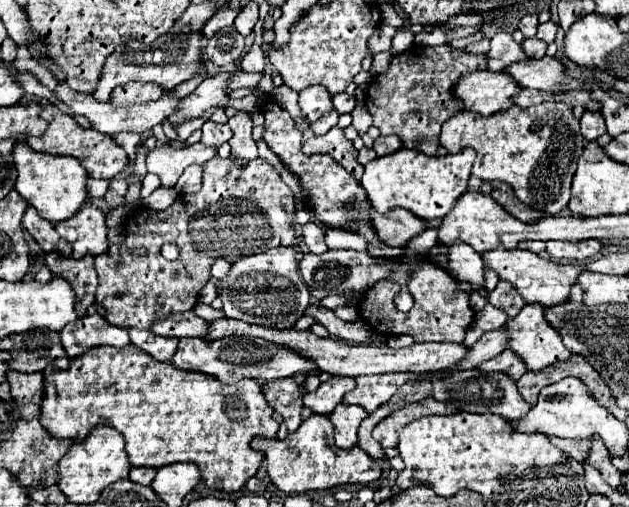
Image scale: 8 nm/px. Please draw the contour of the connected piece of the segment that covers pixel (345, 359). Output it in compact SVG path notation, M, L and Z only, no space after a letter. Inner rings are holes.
M216 319L208 323L208 333L204 335L206 341L216 341L222 337L258 337L274 345L288 345L288 349L296 349L296 353L304 353L320 371L330 375L342 375L342 377L358 377L358 375L380 375L380 373L396 373L396 371L412 371L412 373L432 373L442 371L446 367L452 367L460 363L460 359L466 355L464 345L454 343L414 343L412 347L404 349L390 349L386 343L362 343L362 345L350 345L344 341L336 341L332 337L324 339L314 335L312 331L298 331L298 329L274 329L274 327L262 327L262 325L250 325L238 319Z

